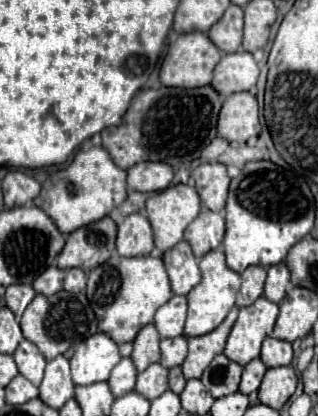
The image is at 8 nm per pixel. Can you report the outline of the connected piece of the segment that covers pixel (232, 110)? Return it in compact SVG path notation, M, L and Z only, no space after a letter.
M250 92L230 94L218 118L218 136L228 142L246 142L250 136L260 134L258 102Z

